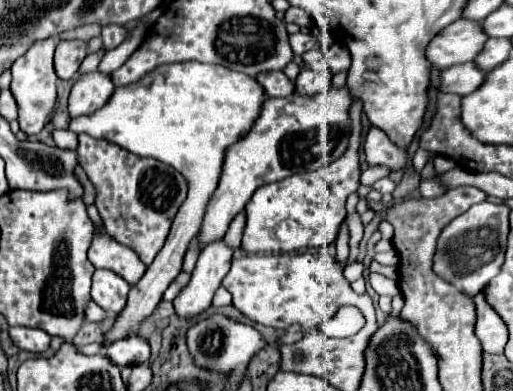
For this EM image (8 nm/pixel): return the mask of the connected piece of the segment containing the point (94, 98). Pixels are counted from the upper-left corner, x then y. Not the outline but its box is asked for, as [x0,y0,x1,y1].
[68,71,114,117]

